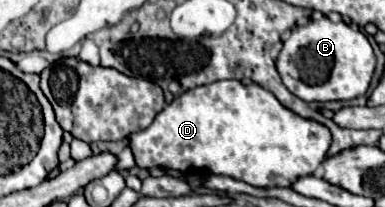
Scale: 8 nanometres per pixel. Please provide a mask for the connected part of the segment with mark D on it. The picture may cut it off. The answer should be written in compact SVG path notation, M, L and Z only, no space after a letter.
M215 81L211 85L195 87L171 101L147 129L129 135L129 147L137 167L161 167L181 173L205 171L227 175L253 187L287 187L297 177L313 175L325 159L331 141L331 133L325 125L291 113L267 89L255 83L243 85L241 81Z

